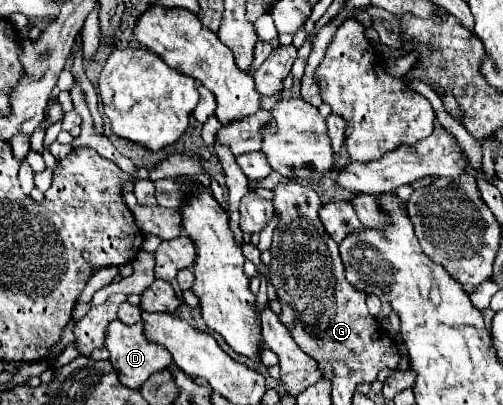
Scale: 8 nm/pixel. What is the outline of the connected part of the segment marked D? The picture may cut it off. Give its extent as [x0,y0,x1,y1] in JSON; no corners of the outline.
[105,319,171,389]

